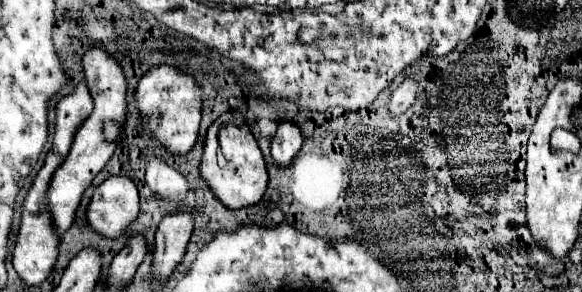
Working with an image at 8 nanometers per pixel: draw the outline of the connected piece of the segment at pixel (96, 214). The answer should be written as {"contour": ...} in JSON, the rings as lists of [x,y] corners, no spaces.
{"contour":[[[110,177],[96,187],[86,219],[98,235],[118,239],[138,217],[138,189],[128,177]]]}

